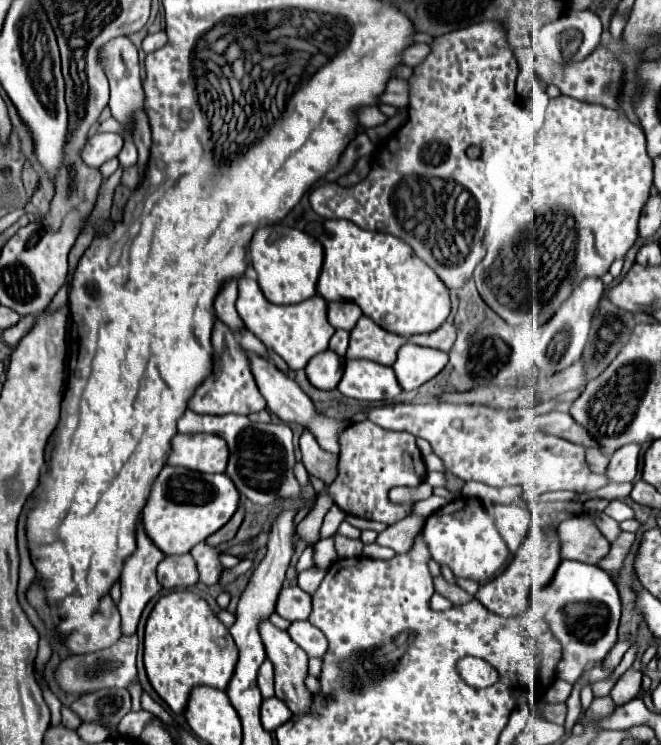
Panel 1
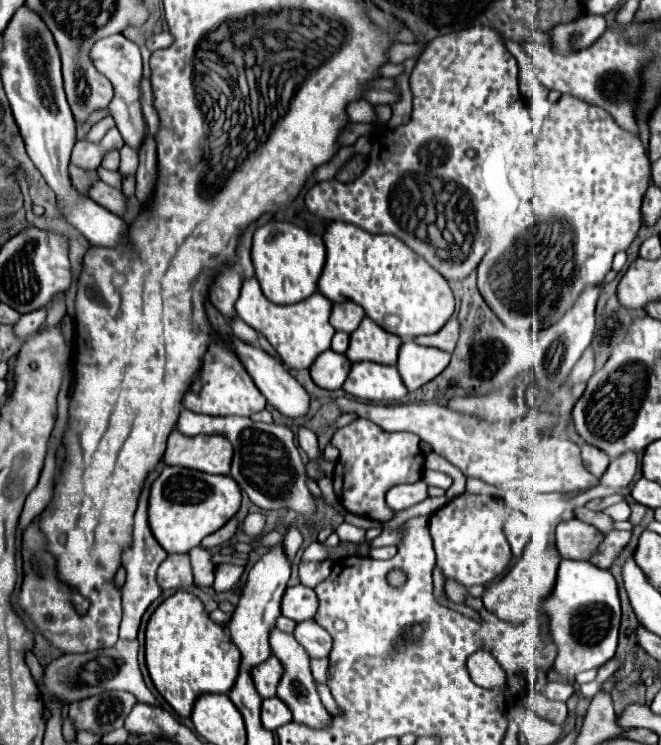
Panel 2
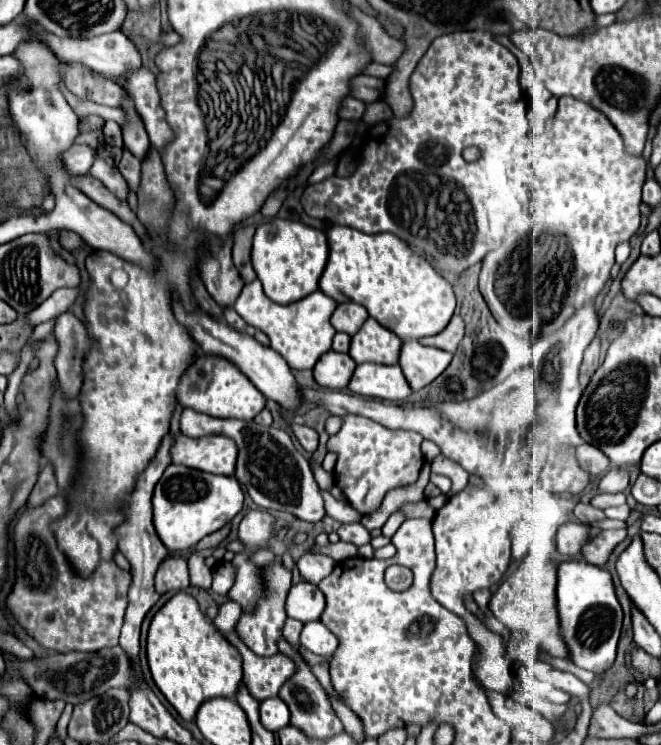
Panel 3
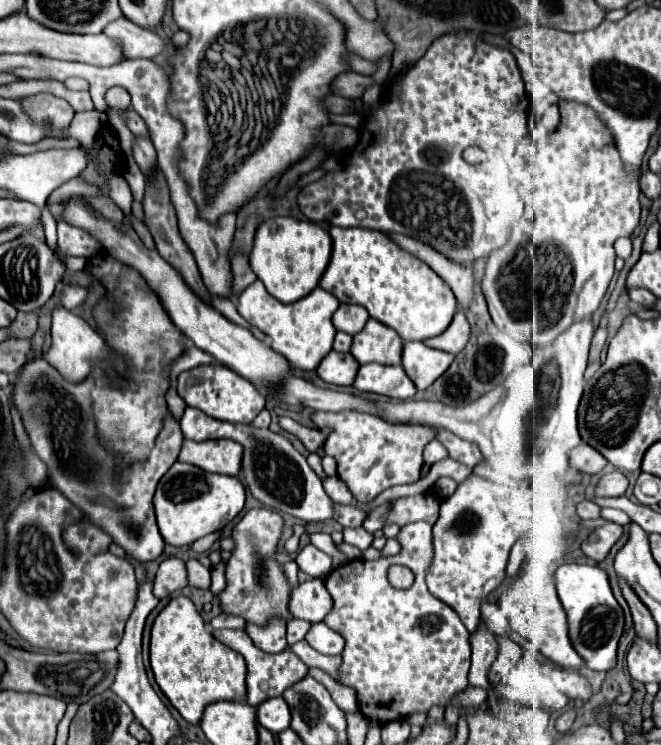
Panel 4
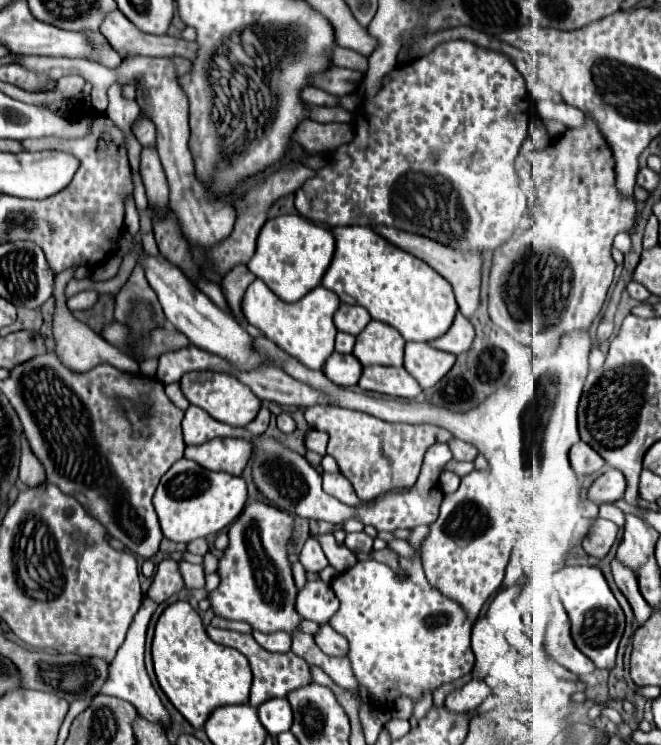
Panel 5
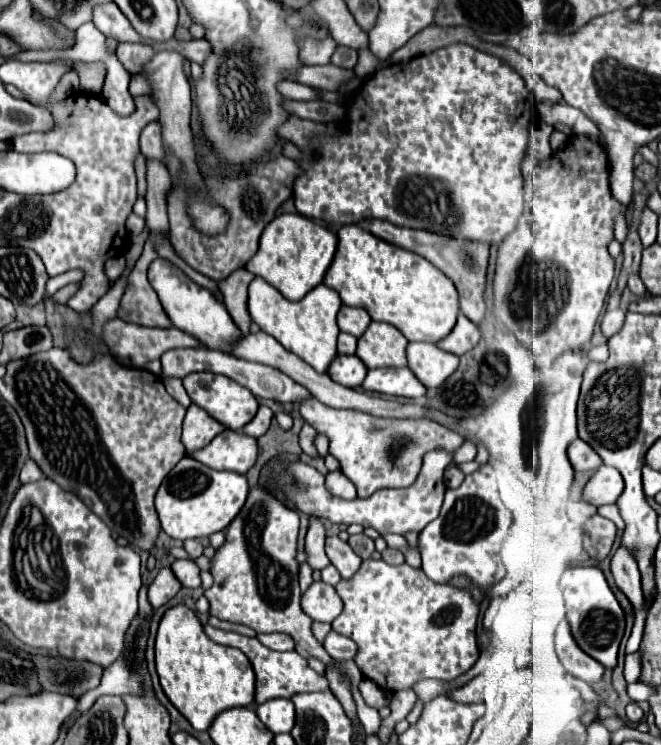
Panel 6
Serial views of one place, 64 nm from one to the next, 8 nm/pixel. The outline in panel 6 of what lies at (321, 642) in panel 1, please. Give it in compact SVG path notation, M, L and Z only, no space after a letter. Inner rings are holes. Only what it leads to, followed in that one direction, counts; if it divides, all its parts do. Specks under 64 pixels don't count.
M334 630L328 632L322 646L336 660L354 660L354 656L356 656L356 644L350 638L346 638Z

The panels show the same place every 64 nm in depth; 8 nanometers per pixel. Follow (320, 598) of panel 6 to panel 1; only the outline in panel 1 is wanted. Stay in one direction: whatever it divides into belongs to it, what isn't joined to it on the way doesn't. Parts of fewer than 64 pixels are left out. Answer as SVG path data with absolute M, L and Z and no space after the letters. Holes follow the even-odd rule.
M288 586L280 590L280 596L276 600L276 614L294 622L294 620L306 620L312 610L312 598L302 592L298 586Z

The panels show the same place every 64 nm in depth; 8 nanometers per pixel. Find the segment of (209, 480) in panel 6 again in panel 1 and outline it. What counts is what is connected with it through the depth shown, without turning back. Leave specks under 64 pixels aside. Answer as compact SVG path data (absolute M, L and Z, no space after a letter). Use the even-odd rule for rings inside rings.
M164 466L142 510L142 526L146 536L166 556L186 554L232 518L238 508L238 498L240 494L226 474L200 474L186 468Z

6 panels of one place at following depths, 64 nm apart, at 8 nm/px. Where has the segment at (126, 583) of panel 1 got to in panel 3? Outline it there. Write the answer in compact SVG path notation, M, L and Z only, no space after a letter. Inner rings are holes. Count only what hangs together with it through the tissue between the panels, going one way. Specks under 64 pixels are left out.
M168 434L164 440L162 440L162 446L158 450L158 454L154 456L154 460L148 464L148 468L138 476L138 482L136 482L136 488L130 496L130 504L126 506L124 514L126 514L126 522L122 526L116 528L116 534L120 536L120 552L126 556L126 560L130 562L130 574L132 574L132 584L128 588L128 608L126 608L126 616L124 616L124 626L122 626L122 634L120 634L120 646L132 656L132 662L136 664L136 668L140 670L140 664L138 664L138 650L140 650L140 644L138 644L138 638L140 638L140 624L146 616L146 612L158 602L160 594L156 592L154 588L154 572L158 570L160 562L168 556L168 550L164 548L164 544L160 544L160 538L156 536L156 530L154 530L154 524L152 524L152 492L154 492L154 486L156 482L160 480L162 472L166 470L166 466L170 464L170 446L172 446L172 436Z

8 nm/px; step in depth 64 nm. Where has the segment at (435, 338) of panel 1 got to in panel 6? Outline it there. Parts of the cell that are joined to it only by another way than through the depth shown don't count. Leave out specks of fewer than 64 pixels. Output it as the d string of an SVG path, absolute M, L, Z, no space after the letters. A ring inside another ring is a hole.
M460 314L456 326L452 328L452 332L444 340L436 342L436 346L442 348L442 350L452 352L456 356L462 356L468 350L472 350L478 344L478 340L480 340L478 326L474 322L470 322L464 314Z

